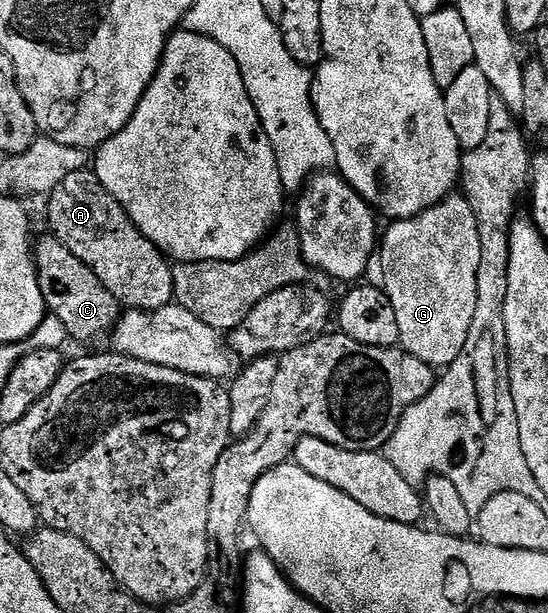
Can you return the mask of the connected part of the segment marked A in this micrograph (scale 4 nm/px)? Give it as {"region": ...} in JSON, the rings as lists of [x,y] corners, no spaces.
{"region":[[[92,169],[64,177],[59,186],[48,193],[47,201],[52,237],[58,238],[71,256],[79,256],[79,260],[99,276],[99,284],[103,284],[122,307],[151,311],[174,301],[170,259],[135,228],[131,216],[127,216],[119,200],[99,184],[99,176]]]}

